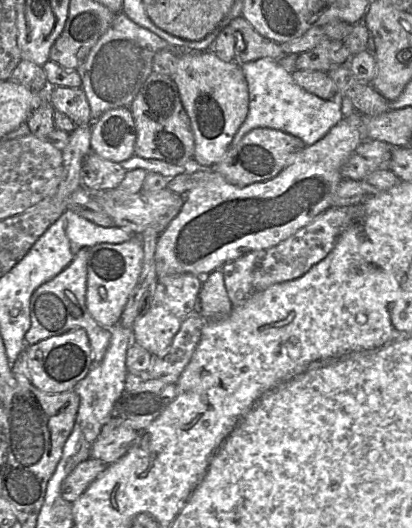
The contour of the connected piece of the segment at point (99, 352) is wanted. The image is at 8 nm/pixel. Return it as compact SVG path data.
M90 247L82 248L74 260L56 277L38 287L30 300L31 327L25 335L26 347L53 336L81 328L88 335L93 364L102 362L111 340L110 329L100 325L89 313L86 306L87 257Z

